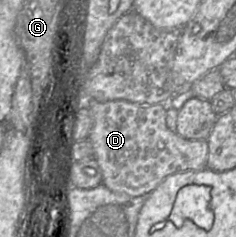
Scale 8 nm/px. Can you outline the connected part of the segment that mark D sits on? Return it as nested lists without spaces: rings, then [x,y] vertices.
[[[125,100],[80,101],[79,106],[89,106],[93,127],[88,137],[94,158],[102,172],[102,185],[115,193],[138,197],[152,193],[169,175],[197,171],[206,168],[208,157],[207,140],[188,140],[168,129],[166,125],[166,105],[142,105]]]

